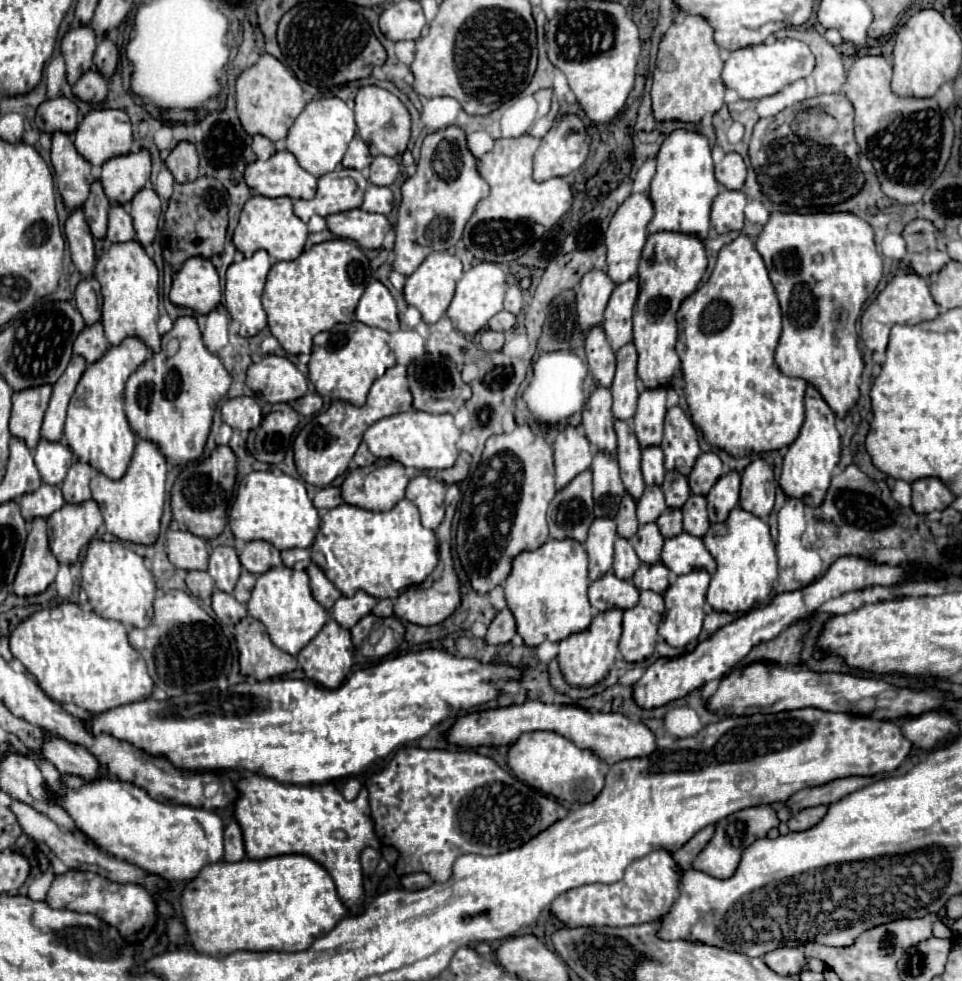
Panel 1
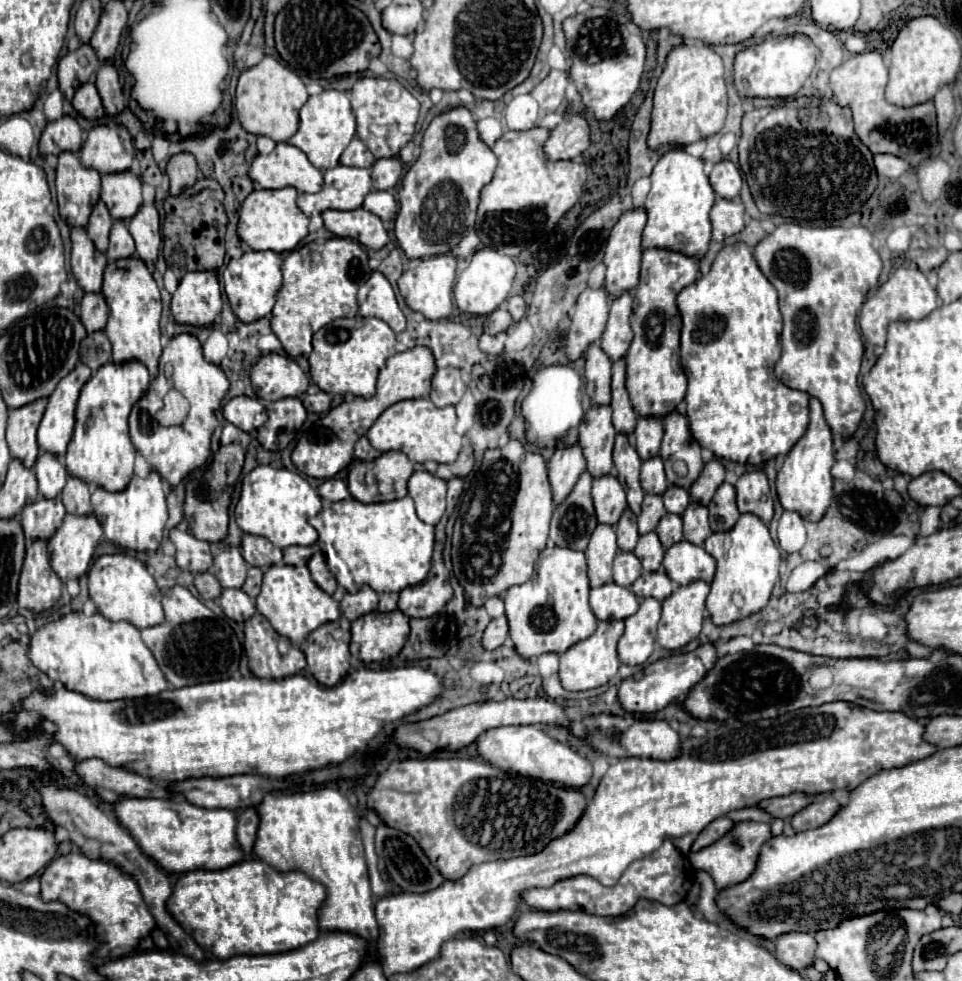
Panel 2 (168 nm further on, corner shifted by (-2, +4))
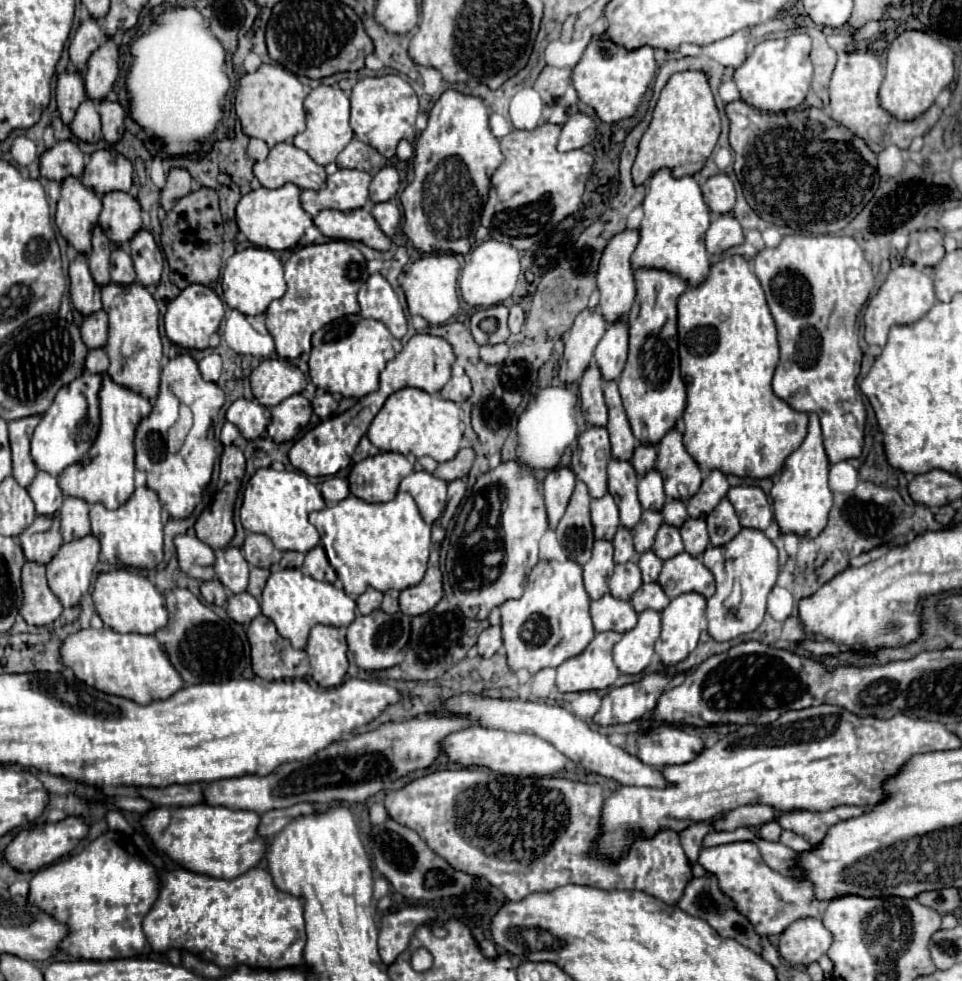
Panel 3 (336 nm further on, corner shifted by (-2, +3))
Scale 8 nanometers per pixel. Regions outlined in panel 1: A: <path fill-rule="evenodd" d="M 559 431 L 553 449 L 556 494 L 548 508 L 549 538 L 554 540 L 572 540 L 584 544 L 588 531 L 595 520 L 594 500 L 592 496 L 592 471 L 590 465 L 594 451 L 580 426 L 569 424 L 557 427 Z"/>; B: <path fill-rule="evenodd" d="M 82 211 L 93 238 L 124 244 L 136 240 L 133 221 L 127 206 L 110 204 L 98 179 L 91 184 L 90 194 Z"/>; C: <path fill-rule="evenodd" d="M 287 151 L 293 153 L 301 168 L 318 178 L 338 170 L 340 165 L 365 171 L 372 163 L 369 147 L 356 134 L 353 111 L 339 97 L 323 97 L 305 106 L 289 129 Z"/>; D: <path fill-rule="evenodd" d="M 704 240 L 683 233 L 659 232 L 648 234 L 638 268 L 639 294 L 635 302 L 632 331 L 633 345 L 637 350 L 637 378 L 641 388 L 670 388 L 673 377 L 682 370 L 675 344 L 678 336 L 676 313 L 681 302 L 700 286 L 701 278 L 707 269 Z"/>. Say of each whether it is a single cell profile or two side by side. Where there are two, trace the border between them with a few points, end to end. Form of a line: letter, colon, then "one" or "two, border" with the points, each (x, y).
A: two, border (589, 469), (586, 468), (579, 472), (562, 488), (556, 490)
B: two, border (112, 204), (107, 213), (106, 238)
C: two, border (356, 134), (349, 141), (341, 159), (341, 164)
D: one

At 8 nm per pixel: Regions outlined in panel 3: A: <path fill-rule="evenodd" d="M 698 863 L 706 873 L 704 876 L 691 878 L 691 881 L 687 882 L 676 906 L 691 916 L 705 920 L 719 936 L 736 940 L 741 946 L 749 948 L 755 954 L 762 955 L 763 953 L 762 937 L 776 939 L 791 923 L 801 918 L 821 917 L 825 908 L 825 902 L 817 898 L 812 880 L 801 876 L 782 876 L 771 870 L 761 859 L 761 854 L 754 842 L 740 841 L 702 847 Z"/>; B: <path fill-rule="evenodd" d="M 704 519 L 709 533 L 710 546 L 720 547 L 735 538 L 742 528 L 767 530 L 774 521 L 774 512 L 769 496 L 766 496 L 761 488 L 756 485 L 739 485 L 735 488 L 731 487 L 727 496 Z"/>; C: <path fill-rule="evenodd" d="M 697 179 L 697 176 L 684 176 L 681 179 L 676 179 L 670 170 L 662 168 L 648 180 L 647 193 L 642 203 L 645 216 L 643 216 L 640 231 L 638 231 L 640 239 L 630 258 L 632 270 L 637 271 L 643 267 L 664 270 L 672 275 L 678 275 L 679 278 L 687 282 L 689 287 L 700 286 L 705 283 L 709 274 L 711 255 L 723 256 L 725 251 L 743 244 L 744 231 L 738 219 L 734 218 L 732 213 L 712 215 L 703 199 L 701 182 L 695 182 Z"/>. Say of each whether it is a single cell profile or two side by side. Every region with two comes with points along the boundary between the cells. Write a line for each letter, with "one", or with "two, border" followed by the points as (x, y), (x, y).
A: two, border (706, 872), (709, 871), (717, 878), (718, 886), (732, 899), (734, 905), (761, 937)
B: two, border (726, 496), (735, 512), (742, 527)
C: two, border (712, 215), (703, 239), (705, 249), (710, 255)

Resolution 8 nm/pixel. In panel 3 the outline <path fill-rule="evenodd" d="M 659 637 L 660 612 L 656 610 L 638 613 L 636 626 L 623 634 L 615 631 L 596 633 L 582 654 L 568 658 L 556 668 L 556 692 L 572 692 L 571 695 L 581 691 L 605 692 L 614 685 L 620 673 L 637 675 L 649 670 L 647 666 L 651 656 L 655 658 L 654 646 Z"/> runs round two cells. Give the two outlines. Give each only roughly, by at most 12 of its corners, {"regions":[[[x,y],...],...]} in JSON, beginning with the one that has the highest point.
{"regions":[[[660,612],[638,613],[612,650],[620,673],[647,671]],[[596,633],[556,668],[556,692],[605,692],[619,678],[612,650],[622,638]]]}

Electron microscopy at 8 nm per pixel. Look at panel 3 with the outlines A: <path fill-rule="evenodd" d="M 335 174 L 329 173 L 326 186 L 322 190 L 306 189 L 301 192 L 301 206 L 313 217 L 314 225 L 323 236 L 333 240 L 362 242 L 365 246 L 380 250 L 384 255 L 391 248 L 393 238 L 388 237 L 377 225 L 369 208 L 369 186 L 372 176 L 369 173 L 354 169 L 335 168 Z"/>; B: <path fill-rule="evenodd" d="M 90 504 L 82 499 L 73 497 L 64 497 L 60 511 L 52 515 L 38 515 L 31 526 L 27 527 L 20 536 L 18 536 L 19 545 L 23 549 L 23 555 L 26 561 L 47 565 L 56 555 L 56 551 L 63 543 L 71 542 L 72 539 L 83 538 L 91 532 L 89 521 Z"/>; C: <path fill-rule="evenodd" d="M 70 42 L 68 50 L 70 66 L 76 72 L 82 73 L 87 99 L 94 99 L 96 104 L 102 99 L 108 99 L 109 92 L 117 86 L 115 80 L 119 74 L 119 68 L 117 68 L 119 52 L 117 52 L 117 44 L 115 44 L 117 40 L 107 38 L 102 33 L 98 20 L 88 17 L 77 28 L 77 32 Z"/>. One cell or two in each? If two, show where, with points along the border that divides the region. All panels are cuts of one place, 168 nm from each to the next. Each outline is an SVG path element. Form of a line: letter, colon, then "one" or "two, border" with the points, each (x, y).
A: two, border (366, 208), (357, 207), (348, 210), (325, 208), (321, 209), (314, 217)
B: two, border (59, 512), (59, 532), (64, 542)
C: two, border (107, 38), (88, 58), (83, 72)

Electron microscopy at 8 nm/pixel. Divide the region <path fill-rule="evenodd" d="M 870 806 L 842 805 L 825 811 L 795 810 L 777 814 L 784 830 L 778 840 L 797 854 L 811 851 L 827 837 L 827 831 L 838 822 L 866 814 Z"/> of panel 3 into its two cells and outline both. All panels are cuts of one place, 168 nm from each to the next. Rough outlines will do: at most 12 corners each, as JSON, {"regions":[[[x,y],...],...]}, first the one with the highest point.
{"regions":[[[870,806],[777,814],[782,830],[814,847],[838,822],[866,814]],[[789,830],[778,841],[797,854],[813,849],[805,838]]]}

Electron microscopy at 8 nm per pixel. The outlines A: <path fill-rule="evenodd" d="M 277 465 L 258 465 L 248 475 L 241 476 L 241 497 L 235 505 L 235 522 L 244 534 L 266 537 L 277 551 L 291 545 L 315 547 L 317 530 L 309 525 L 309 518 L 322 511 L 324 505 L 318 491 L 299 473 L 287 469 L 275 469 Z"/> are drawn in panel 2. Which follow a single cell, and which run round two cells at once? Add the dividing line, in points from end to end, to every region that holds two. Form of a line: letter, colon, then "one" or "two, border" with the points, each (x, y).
A: one

